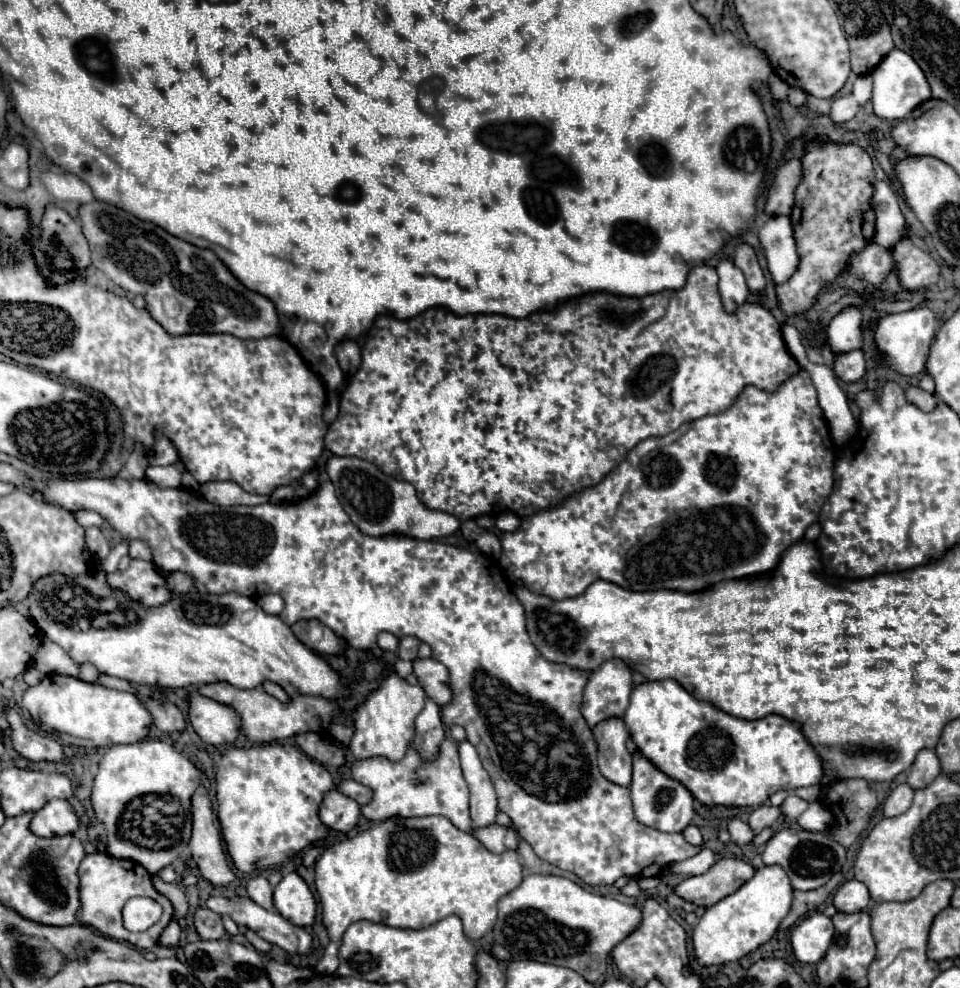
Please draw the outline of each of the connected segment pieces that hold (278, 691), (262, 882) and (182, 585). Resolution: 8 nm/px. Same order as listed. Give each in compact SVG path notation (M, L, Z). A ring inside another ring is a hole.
M266 681L264 685L262 685L262 689L268 693L268 695L274 695L278 701L282 701L282 703L288 703L290 701L290 697L286 695L286 691L280 687L280 685L276 685L276 683L270 683L270 681Z
M252 877L246 885L246 891L248 891L248 895L254 903L262 905L264 909L274 909L274 905L272 905L272 887L270 887L266 877Z
M168 573L166 575L166 587L168 587L168 591L174 591L174 593L188 593L194 587L194 583L188 575Z

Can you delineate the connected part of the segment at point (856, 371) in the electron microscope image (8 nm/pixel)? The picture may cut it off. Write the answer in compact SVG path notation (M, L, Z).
M848 351L846 355L834 355L834 371L840 375L842 381L858 381L862 379L866 371L866 359L864 353L858 351Z

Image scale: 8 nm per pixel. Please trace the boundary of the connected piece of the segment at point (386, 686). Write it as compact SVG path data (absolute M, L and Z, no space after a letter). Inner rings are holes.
M388 671L376 693L372 693L364 705L350 713L350 722L356 729L350 743L352 755L356 759L370 759L374 755L382 755L394 761L402 759L408 741L412 743L414 739L414 719L422 711L424 703L426 693L422 687L408 685L404 679L398 679L394 671Z

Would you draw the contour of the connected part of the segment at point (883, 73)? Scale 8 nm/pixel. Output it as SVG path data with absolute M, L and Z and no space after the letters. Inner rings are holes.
M900 49L890 51L886 59L872 71L874 77L874 93L872 93L872 105L874 113L882 119L906 119L908 113L912 113L920 103L930 99L930 85L926 81L924 71L918 67L910 55L906 55Z

